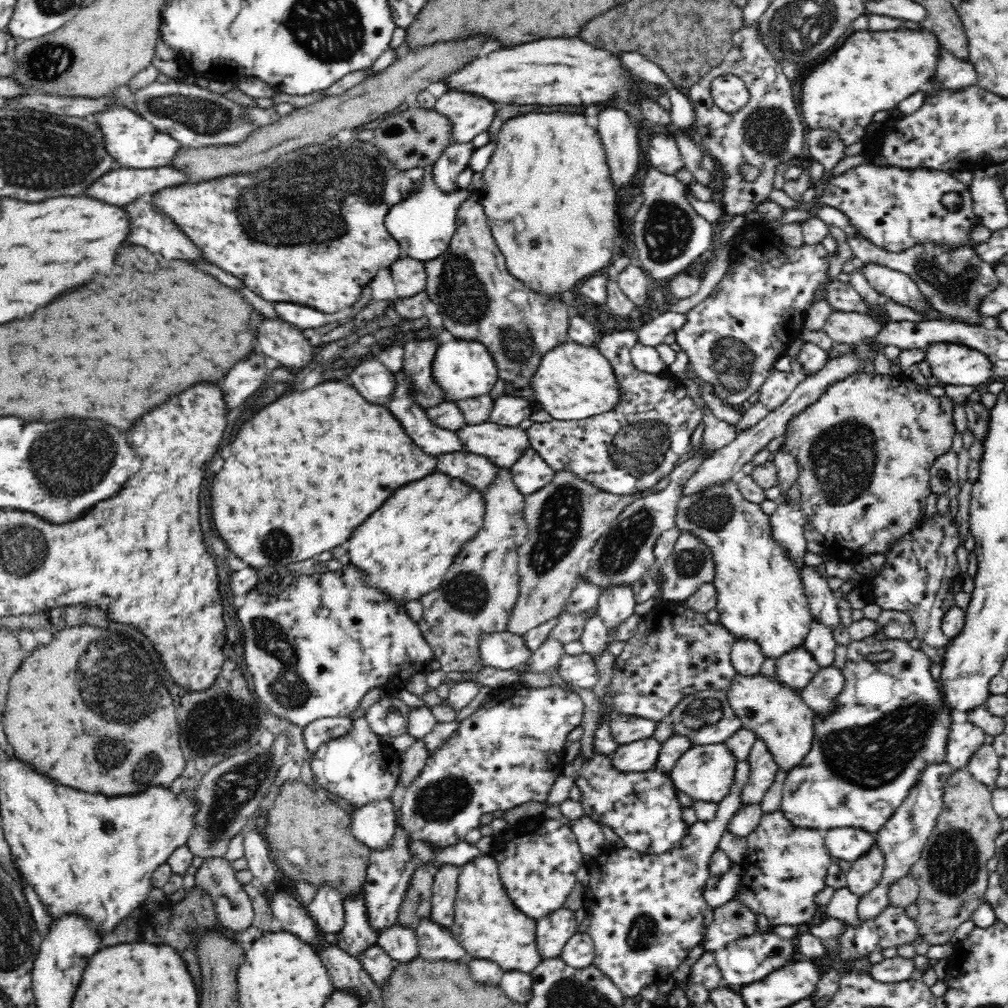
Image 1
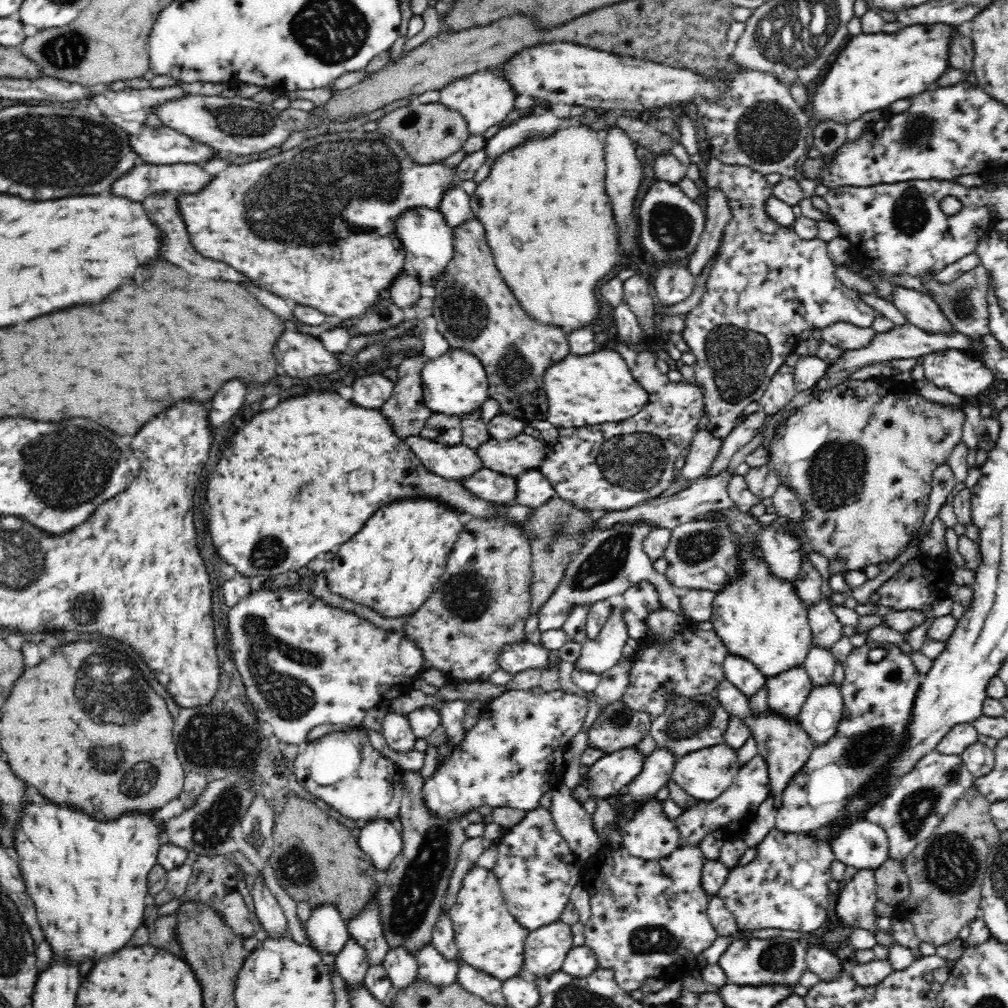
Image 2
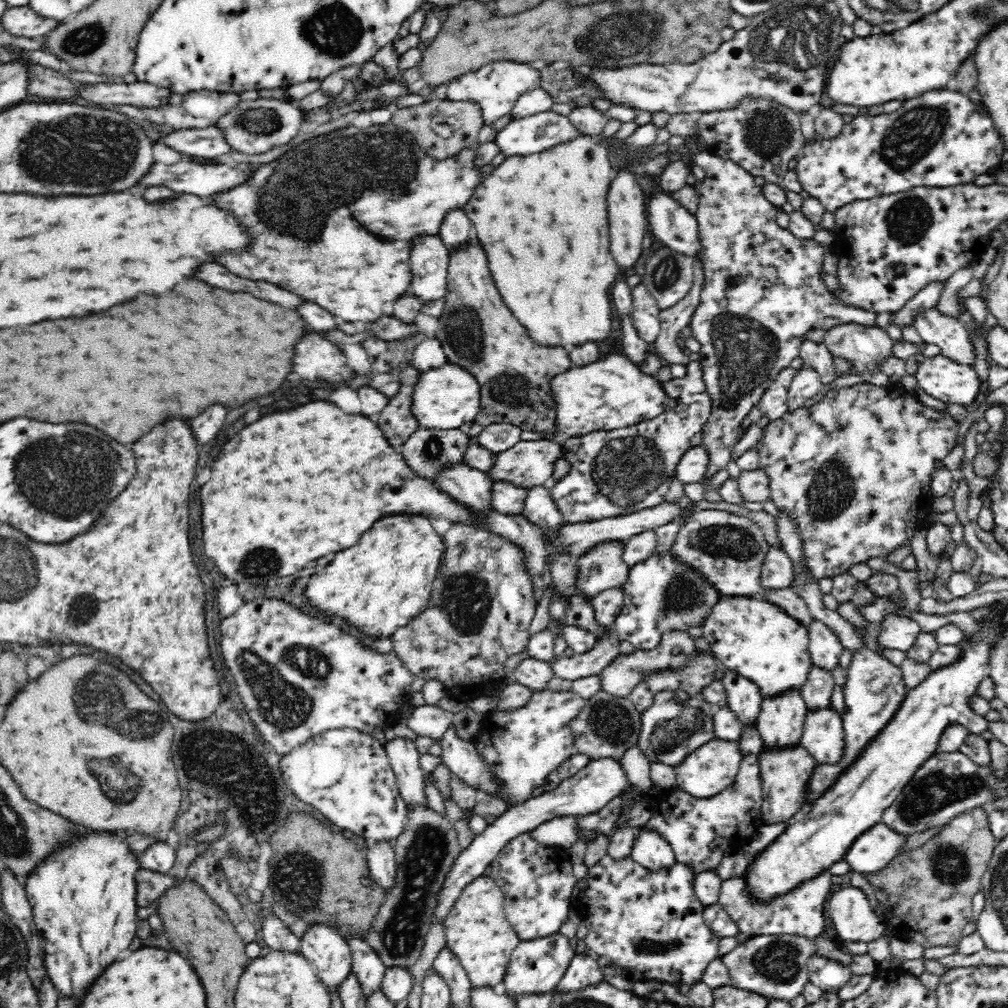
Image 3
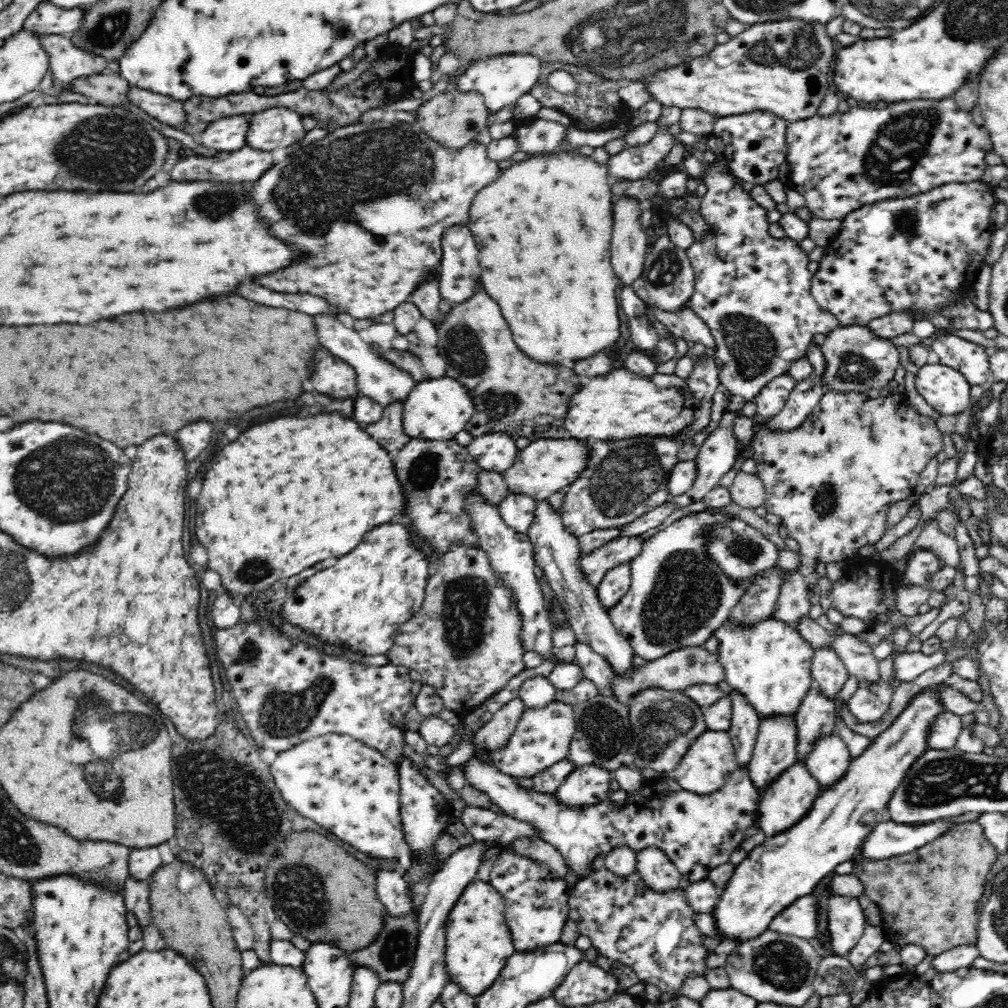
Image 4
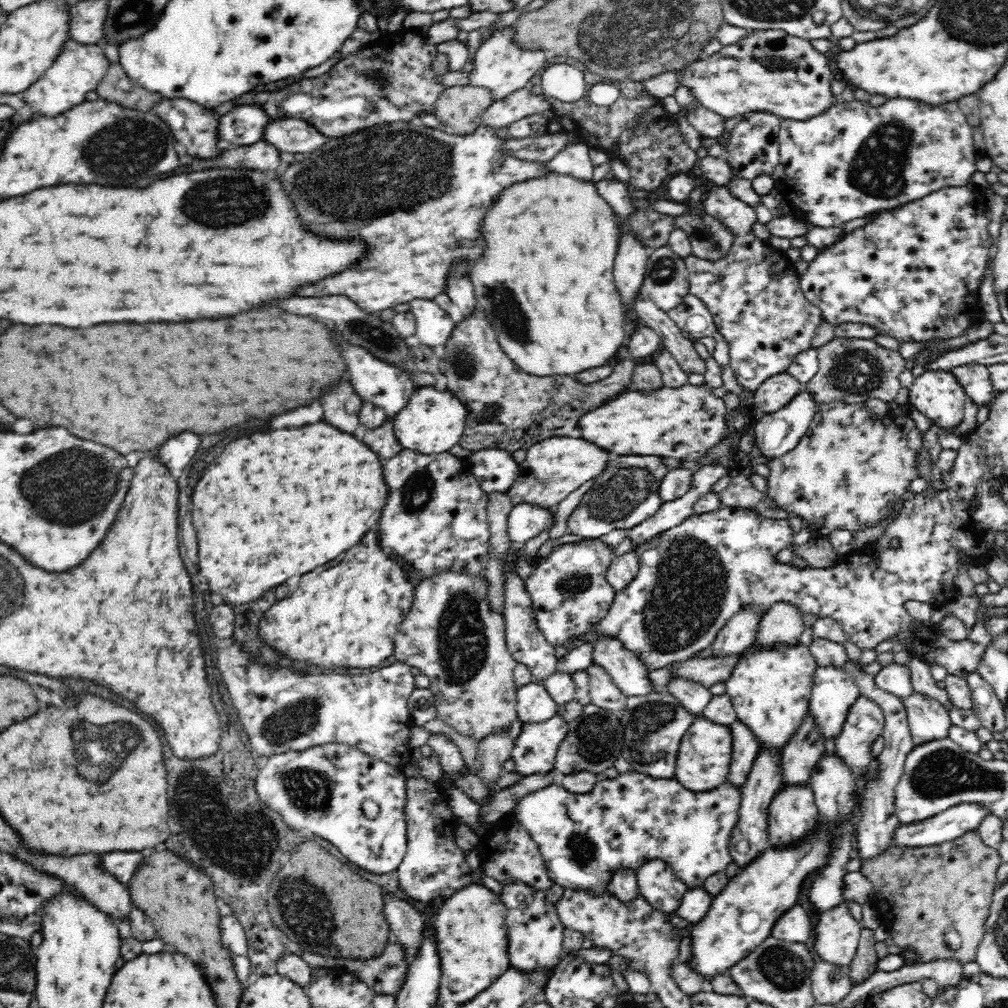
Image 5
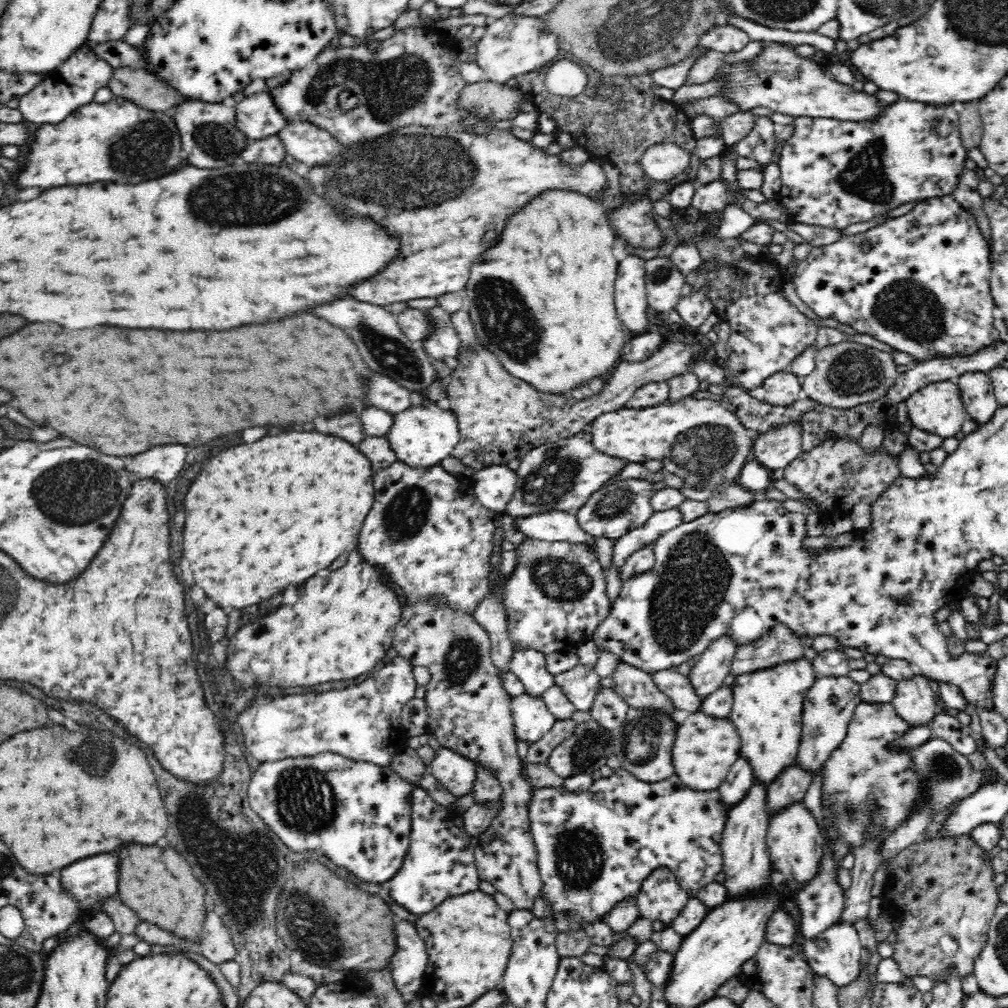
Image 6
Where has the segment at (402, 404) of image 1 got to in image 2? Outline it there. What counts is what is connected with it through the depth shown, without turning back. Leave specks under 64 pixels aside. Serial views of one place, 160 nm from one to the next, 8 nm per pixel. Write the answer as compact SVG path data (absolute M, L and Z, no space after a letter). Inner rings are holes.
M420 435L408 437L411 451L431 473L460 485L483 467L478 453L464 443L449 448L442 443L430 442Z

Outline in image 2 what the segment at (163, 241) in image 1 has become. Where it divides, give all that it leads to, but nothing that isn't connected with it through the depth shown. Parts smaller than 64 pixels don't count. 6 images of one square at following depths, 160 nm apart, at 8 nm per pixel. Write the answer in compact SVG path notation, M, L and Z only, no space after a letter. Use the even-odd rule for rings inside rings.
M156 192L152 194L152 196L148 196L142 204L144 204L144 210L150 214L150 220L152 220L152 222L162 230L162 234L164 234L164 250L162 250L162 256L164 256L166 260L170 260L170 262L176 264L176 266L182 266L182 268L184 268L186 272L190 272L190 274L202 276L204 280L210 278L210 280L224 280L224 282L238 282L238 284L250 282L250 278L244 276L244 274L238 272L235 268L228 266L225 262L204 258L204 256L200 256L199 252L196 252L194 245L191 243L186 223L180 214L179 194Z

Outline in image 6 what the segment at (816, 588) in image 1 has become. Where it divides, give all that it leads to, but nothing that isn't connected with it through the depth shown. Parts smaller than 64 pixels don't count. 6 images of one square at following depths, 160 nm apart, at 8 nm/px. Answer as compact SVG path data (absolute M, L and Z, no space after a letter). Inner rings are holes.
M848 676L817 678L808 690L803 705L803 730L796 763L802 770L808 771L812 778L822 772L826 759L842 744L854 709L861 703L859 685Z

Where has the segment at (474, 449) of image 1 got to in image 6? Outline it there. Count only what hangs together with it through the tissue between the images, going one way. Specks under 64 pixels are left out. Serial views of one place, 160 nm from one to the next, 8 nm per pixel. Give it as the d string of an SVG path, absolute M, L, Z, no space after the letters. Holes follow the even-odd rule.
M585 431L566 440L538 446L523 456L520 464L516 464L517 489L505 512L516 519L552 511L575 514L596 491L614 480L628 464L624 459L596 450L592 435Z

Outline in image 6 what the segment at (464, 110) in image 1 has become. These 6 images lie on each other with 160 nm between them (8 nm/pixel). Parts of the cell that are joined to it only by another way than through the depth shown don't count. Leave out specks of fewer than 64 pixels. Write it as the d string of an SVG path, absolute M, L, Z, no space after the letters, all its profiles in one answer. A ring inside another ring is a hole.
M510 13L491 20L485 26L485 33L477 42L475 62L482 68L485 81L509 84L515 81L518 74L542 68L559 50L557 34L547 30L547 23L543 17Z

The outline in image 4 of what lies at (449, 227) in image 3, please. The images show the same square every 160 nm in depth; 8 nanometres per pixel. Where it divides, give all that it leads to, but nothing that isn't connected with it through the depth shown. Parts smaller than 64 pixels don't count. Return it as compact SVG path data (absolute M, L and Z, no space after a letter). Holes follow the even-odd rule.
M454 225L442 236L442 258L438 272L438 290L441 298L447 298L454 305L464 304L474 296L480 278L480 262L478 262L478 245L472 238L468 226Z

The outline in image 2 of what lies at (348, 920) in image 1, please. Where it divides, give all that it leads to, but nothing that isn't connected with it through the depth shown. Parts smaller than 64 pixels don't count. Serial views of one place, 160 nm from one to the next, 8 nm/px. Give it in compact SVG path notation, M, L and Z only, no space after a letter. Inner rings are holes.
M352 938L347 940L347 945L335 958L335 968L345 983L349 994L363 984L368 968L366 953L360 944L354 943Z

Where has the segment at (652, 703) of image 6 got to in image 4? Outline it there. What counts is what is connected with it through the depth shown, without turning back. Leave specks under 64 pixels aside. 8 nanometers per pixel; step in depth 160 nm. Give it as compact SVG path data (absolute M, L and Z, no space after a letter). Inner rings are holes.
M547 500L537 502L535 517L528 535L533 544L536 565L543 568L547 581L557 594L567 614L568 626L575 632L577 642L592 647L594 652L600 654L610 664L616 676L632 678L636 670L633 648L628 639L624 638L613 625L596 589L588 583L586 575L580 570L578 552L581 550L577 537L566 530L561 516L552 510Z

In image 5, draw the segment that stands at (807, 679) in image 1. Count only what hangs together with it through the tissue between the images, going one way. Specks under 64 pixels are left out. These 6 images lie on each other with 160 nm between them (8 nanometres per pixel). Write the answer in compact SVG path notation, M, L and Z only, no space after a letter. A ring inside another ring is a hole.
M762 749L753 760L753 765L746 782L741 788L740 809L738 818L730 834L729 851L732 862L739 867L745 867L754 859L761 856L764 851L771 848L767 831L768 813L774 796L781 791L780 785L780 758L781 752L772 753L768 749Z

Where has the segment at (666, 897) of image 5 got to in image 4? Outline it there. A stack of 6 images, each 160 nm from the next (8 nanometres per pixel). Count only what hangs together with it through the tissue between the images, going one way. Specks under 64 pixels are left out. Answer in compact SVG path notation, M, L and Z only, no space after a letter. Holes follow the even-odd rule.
M644 849L636 853L638 878L646 887L658 893L680 889L682 878L677 866L660 849Z

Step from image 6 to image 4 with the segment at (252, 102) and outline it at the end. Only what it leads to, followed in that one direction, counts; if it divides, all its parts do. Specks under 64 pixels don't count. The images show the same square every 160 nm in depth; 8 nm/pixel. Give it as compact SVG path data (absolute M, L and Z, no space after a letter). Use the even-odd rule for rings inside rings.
M234 114L209 123L202 132L200 144L217 151L232 151L247 145L249 115Z

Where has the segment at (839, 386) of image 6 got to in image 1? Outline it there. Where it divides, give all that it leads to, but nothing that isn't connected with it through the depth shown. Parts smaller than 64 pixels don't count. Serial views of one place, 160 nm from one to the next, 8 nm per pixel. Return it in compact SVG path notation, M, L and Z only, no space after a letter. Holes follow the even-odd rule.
M832 312L824 324L823 331L834 342L856 346L868 341L882 328L883 326L872 314L864 316L856 313Z

